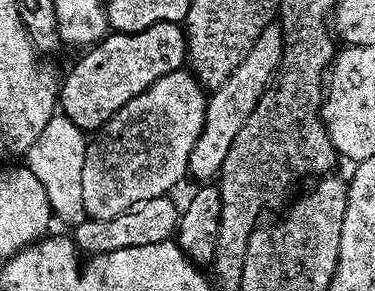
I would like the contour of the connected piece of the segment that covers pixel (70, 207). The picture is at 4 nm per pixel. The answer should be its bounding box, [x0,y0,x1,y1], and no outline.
[26,115,87,227]

